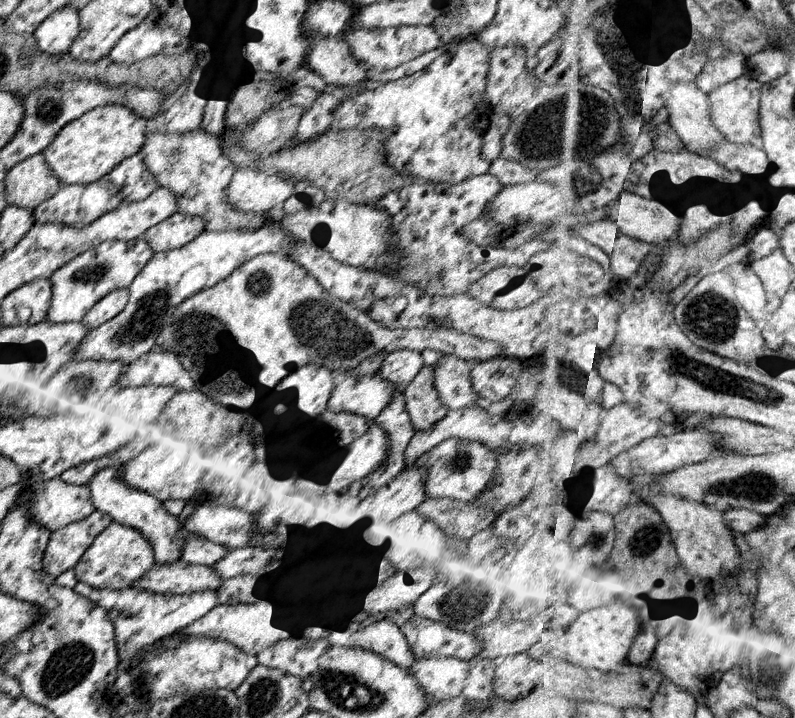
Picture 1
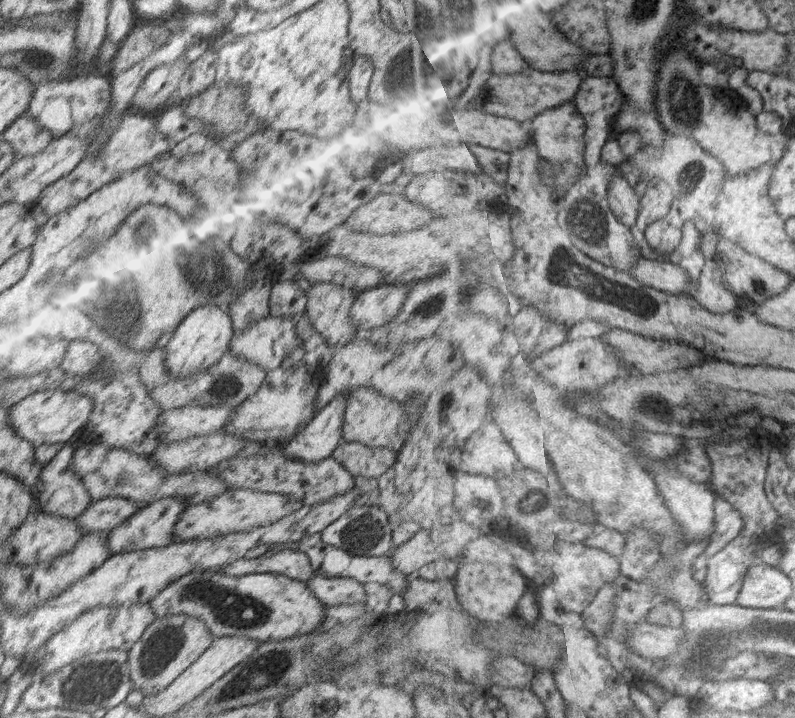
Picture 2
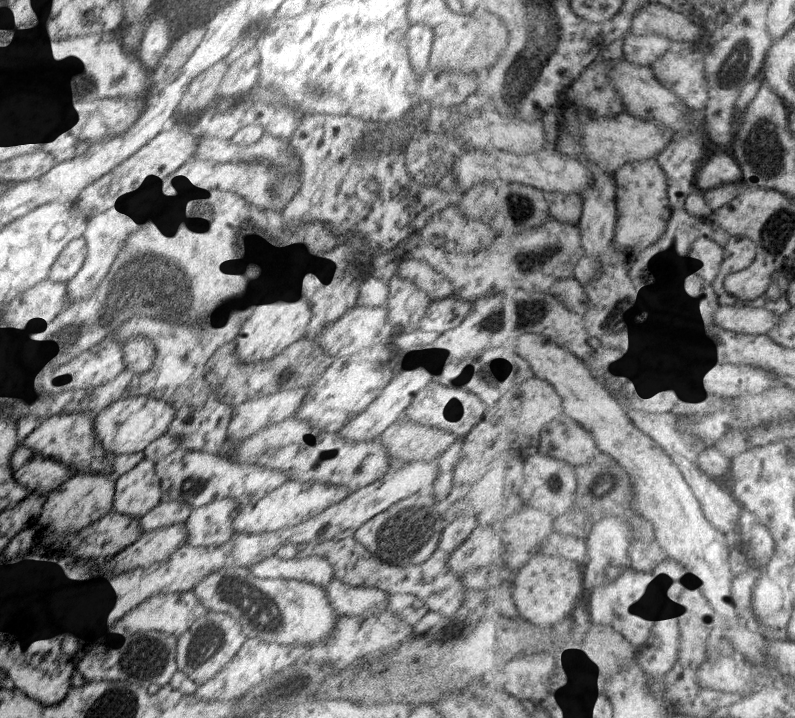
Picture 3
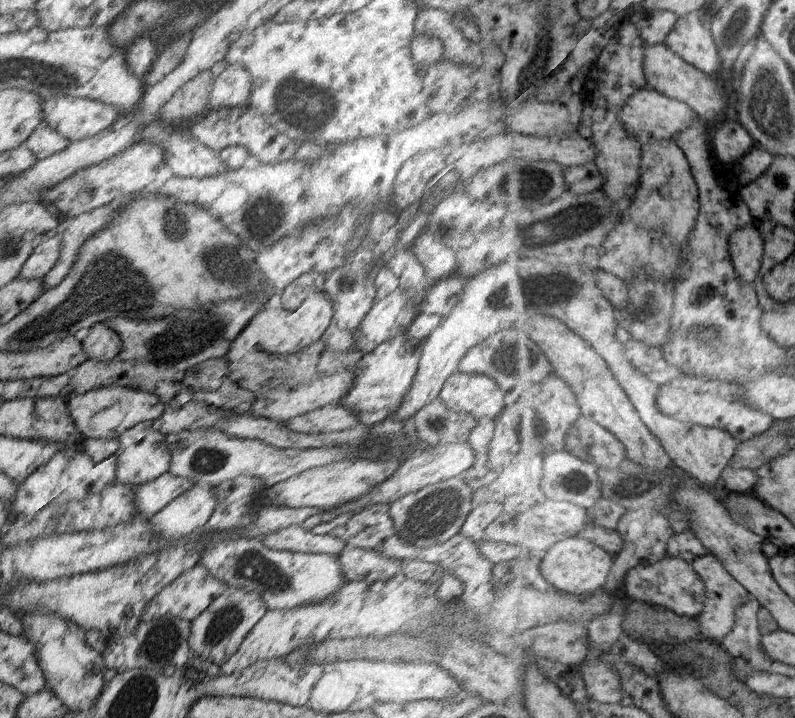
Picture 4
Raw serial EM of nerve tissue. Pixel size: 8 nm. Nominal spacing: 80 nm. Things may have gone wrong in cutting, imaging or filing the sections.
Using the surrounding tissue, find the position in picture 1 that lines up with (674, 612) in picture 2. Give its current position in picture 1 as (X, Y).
(784, 707)

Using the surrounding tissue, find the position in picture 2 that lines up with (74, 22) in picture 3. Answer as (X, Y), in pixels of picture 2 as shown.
(37, 1)

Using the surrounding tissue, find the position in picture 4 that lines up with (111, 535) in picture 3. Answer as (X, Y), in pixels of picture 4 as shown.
(120, 508)

